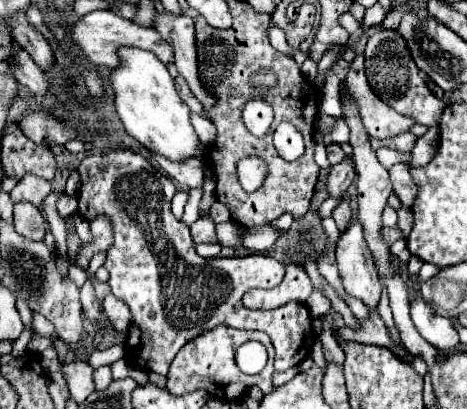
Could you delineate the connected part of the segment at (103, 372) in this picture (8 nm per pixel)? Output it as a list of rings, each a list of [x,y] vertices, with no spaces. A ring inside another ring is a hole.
[[[99,367],[93,371],[93,381],[95,381],[95,391],[105,389],[105,385],[111,383],[111,369],[109,367]]]

